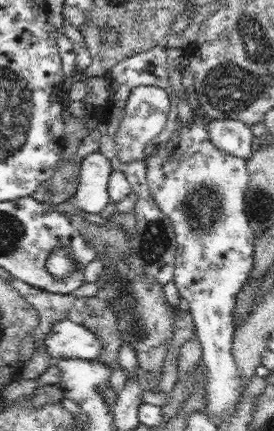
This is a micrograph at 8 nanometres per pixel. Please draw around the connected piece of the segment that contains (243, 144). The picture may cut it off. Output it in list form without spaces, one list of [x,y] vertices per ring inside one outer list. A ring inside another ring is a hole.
[[[213,119],[206,124],[206,131],[212,144],[228,154],[247,161],[255,153],[252,150],[252,131],[242,121]]]

